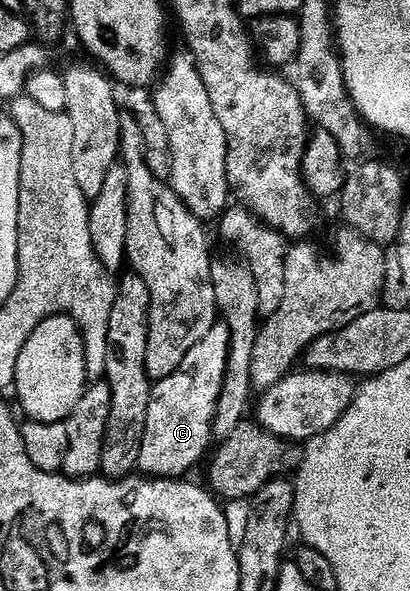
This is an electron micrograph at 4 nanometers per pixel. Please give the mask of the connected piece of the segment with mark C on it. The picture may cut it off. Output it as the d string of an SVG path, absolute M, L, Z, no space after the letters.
M217 321L186 353L182 365L165 379L155 380L150 405L146 413L146 433L142 437L139 470L145 476L157 479L174 479L187 476L188 470L207 456L210 451L208 442L213 442L212 422L218 393L226 373L226 361L230 349L230 333L223 321Z

